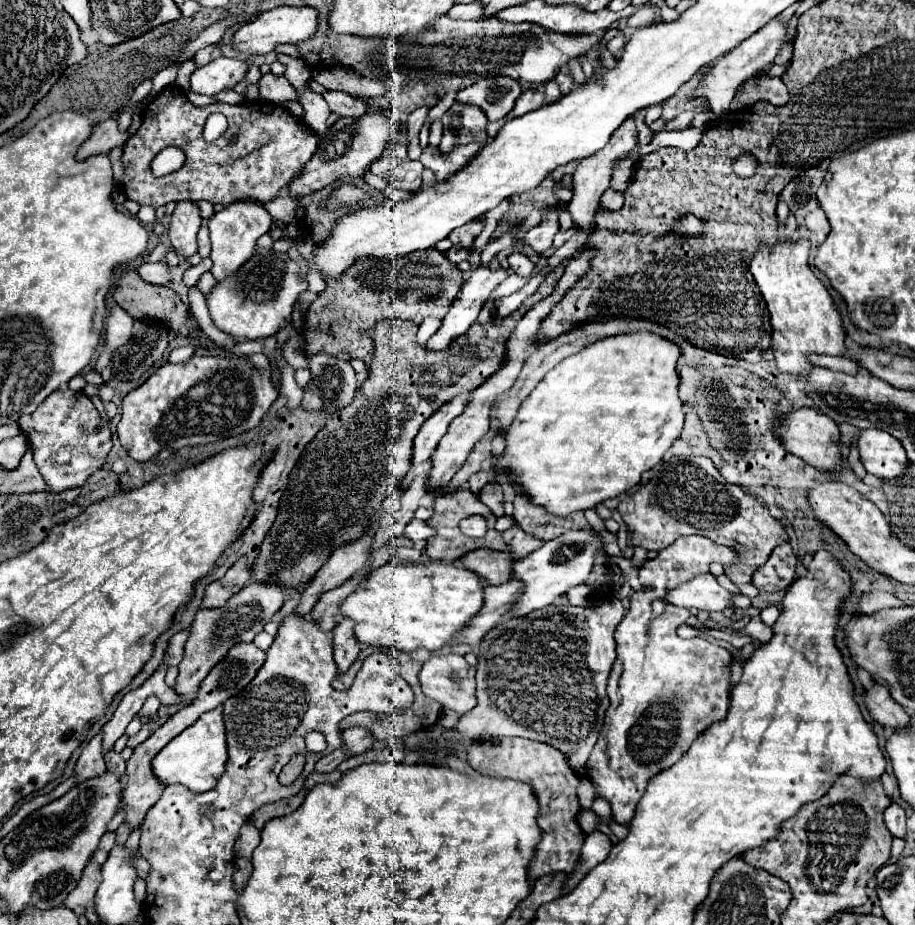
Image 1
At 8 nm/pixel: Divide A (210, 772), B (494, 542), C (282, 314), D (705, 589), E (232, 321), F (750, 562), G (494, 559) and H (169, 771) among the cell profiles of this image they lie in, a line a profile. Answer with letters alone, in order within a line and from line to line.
A H
B
C E
D
F
G

